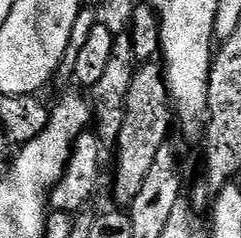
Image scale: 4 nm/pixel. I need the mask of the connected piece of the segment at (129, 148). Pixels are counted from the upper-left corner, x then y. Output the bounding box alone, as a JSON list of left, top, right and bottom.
[113,61,169,203]

